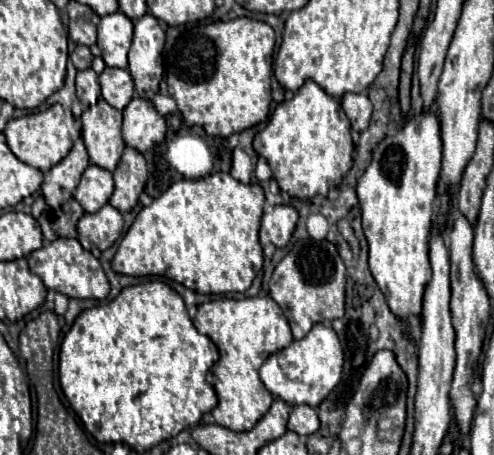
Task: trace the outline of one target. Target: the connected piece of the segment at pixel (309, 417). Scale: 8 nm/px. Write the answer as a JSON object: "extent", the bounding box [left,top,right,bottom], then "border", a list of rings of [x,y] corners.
{"extent":[288,404,320,436],"border":[[[306,404],[302,406],[292,406],[290,420],[288,420],[288,430],[296,432],[298,436],[310,436],[320,428],[320,420],[314,408],[308,408]]]}

